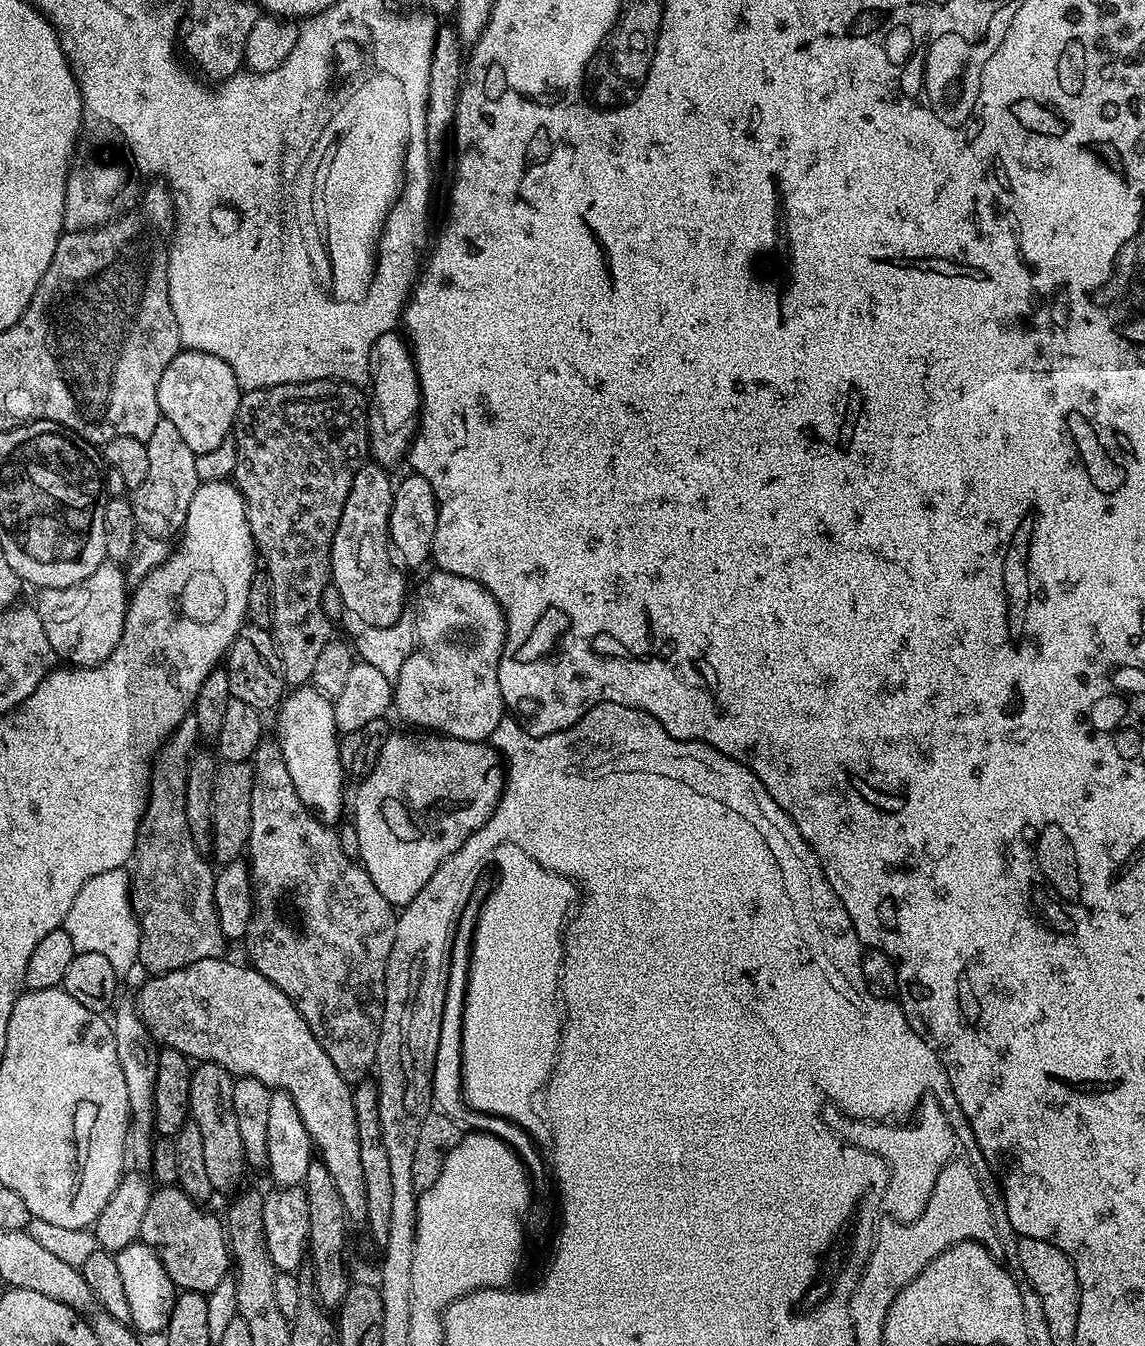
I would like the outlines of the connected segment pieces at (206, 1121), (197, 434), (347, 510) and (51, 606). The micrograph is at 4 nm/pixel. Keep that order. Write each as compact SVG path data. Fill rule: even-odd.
M200 1062L192 1068L188 1110L191 1123L196 1124L202 1134L202 1155L206 1161L206 1174L217 1193L231 1193L237 1187L235 1184L239 1182L244 1168L246 1169L242 1134L238 1134L238 1118L234 1115L233 1083L232 1073L217 1064Z
M182 350L162 370L162 382L158 382L158 406L163 419L174 422L182 433L186 446L197 456L214 450L223 440L233 435L242 390L234 370L222 358L205 352Z
M368 462L354 474L332 543L330 582L342 594L345 613L357 616L359 623L369 628L385 628L405 615L404 576L392 565L394 552L388 539L394 480L384 472L381 465Z
M105 562L90 578L82 578L74 586L41 588L35 595L34 607L42 618L42 630L46 630L50 646L65 665L93 668L110 658L122 638L130 599L130 580L119 563Z

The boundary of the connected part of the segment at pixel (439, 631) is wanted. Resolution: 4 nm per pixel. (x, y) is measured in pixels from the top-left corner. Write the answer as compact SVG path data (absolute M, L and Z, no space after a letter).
M432 570L432 573L425 578L420 584L420 589L416 592L416 620L414 619L414 651L406 658L406 662L402 666L402 670L397 676L394 677L394 712L397 712L402 719L405 720L405 725L415 726L420 730L431 730L433 733L442 736L453 736L459 740L469 740L470 742L488 742L491 741L494 730L498 726L498 722L505 719L506 709L504 707L504 699L502 698L502 690L498 686L498 666L500 665L500 659L502 658L502 650L504 649L504 643L506 642L506 622L504 621L504 611L500 609L500 603L496 601L494 596L490 594L490 590L486 590L476 580L470 578L462 578L458 574L450 574L449 572L441 572L439 570Z

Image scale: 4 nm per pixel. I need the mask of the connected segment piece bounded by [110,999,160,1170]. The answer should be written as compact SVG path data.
M121 999L115 1005L110 1016L114 1046L118 1049L118 1062L122 1066L122 1075L126 1082L126 1098L128 1099L128 1151L127 1159L132 1160L137 1169L144 1170L152 1162L152 1145L156 1123L154 1122L154 1090L158 1078L158 1062L160 1048L150 1034L146 1022L142 1022L140 1012L131 999Z

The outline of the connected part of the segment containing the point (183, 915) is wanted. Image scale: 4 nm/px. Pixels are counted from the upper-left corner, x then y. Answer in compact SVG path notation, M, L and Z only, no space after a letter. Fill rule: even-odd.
M190 714L183 720L172 735L165 740L163 746L156 754L155 760L152 762L152 781L150 782L150 792L148 794L148 805L144 811L144 817L140 820L140 825L136 831L136 849L132 851L132 859L130 861L130 879L132 881L132 911L136 914L136 921L140 927L140 958L139 963L145 964L149 968L149 973L159 974L162 972L173 972L179 968L190 966L194 962L202 962L206 958L220 958L225 955L224 945L226 939L222 930L219 928L218 914L214 906L214 868L204 861L205 857L196 848L194 838L190 834L190 826L186 822L186 782L188 781L188 758L193 752L197 751L198 744L196 740L201 739L200 731L198 730L198 722L195 715Z

